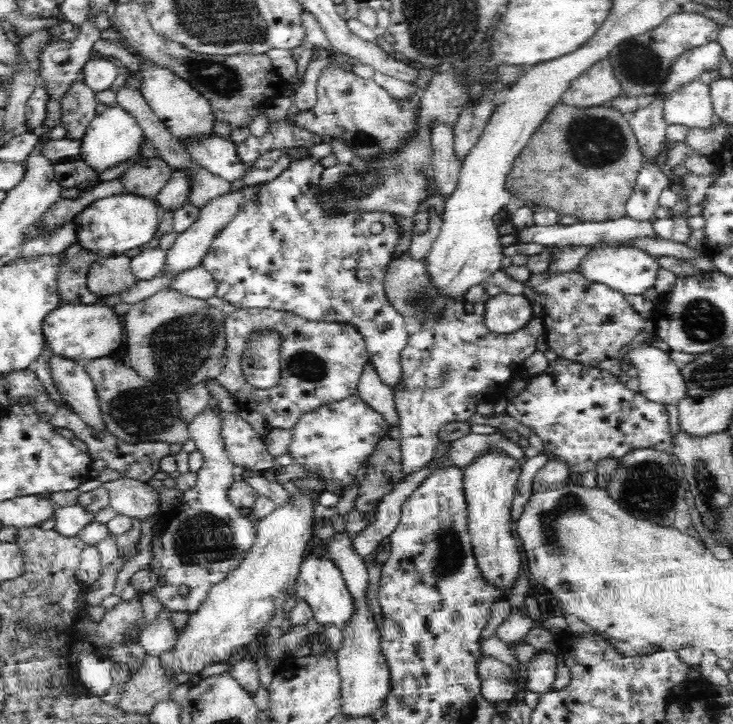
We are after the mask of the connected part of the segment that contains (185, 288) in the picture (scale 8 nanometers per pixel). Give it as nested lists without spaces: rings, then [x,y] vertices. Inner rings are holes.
[[[202,265],[182,271],[172,280],[169,288],[204,301],[215,296],[214,279],[210,271],[207,271]]]

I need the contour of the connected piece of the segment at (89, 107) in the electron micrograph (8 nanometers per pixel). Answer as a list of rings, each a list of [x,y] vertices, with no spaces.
[[[83,71],[78,72],[78,80],[68,88],[68,92],[60,98],[62,118],[60,125],[67,130],[66,138],[80,140],[93,118],[96,118],[101,105],[95,91],[83,81]]]

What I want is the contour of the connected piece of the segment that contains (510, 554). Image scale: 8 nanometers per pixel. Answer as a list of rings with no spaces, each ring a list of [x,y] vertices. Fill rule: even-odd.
[[[487,449],[466,465],[464,491],[467,502],[467,525],[477,557],[477,567],[490,584],[510,592],[522,572],[522,556],[514,538],[516,521],[512,520],[512,500],[521,474],[521,465],[501,449]]]

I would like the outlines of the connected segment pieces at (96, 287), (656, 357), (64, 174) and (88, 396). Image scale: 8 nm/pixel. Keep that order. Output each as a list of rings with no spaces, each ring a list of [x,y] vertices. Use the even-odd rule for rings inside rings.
[[[125,255],[98,257],[89,267],[86,287],[100,299],[129,290],[137,281],[130,262]]]
[[[650,344],[630,346],[624,351],[631,366],[638,369],[639,392],[652,403],[679,404],[687,396],[680,365],[668,353]]]
[[[82,158],[56,163],[54,175],[62,188],[78,188],[80,193],[92,190],[101,182],[98,181],[99,174],[91,170],[90,166],[82,161]]]
[[[54,355],[50,359],[50,369],[56,389],[72,411],[92,429],[106,429],[95,385],[85,368],[75,360]]]

